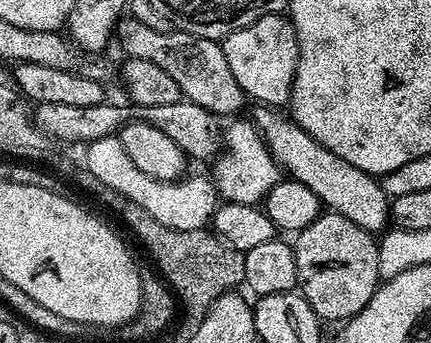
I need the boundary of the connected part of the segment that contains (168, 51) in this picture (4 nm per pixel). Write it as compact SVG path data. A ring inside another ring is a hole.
M133 16L125 17L117 25L114 34L118 42L120 38L120 46L128 58L150 60L150 64L158 64L162 72L167 72L177 81L181 95L187 101L206 108L224 120L239 115L236 113L246 103L246 95L238 80L234 80L234 72L230 72L230 64L226 64L223 45L217 39L194 36L175 28L166 32L155 31Z

